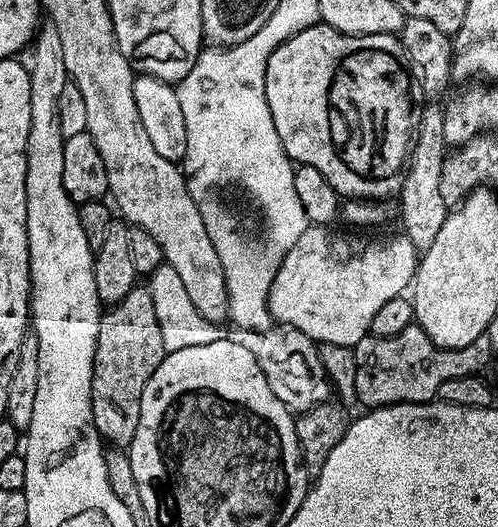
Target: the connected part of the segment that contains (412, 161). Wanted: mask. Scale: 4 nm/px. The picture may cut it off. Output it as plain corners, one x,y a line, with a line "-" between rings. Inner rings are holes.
428,102
420,109
420,122
416,125
416,135
412,142
412,150
400,181
400,220
404,223
403,235
408,236
417,253
430,250
430,242
434,242
438,230
442,230
442,222
446,222
450,211
449,204
444,201
440,179
442,166
450,146
444,133
444,108
439,103

